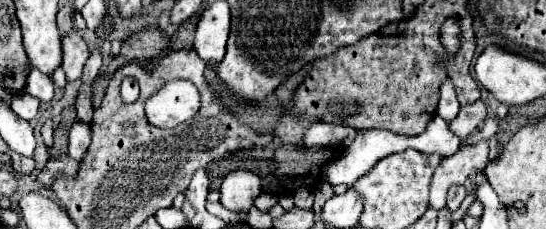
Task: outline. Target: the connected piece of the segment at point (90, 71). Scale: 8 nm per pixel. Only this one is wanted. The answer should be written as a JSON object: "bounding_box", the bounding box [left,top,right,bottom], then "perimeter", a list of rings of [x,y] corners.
{"bounding_box":[82,52,100,86],"perimeter":[[[94,52],[90,54],[86,66],[84,66],[84,74],[82,74],[82,84],[86,86],[92,86],[94,78],[100,74],[100,52]]]}

